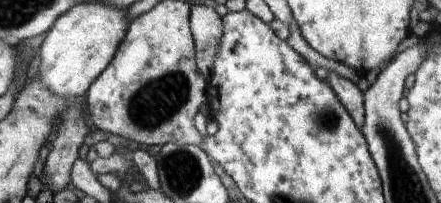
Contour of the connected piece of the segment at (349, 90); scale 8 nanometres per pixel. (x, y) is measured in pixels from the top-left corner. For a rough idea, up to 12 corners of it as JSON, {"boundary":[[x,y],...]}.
{"boundary":[[332,70],[325,76],[338,101],[362,127],[363,92]]}

